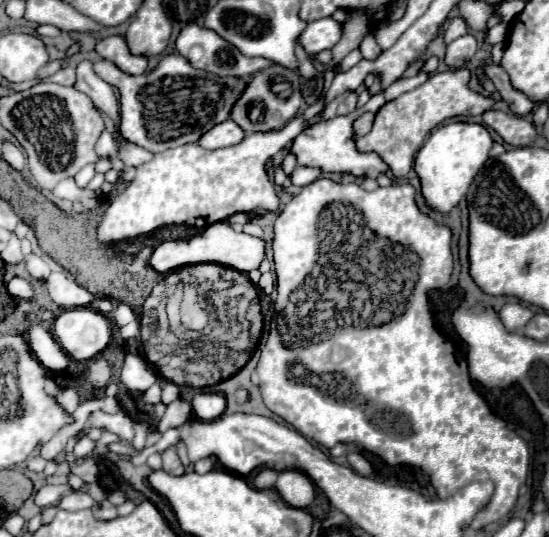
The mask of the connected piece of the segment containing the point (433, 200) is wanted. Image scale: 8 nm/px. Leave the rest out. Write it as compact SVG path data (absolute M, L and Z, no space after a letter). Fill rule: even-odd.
M450 121L432 129L428 141L418 151L414 163L426 203L442 213L452 211L460 203L460 199L468 193L470 183L474 181L476 173L482 169L484 161L488 159L490 149L492 149L492 137L484 125Z

